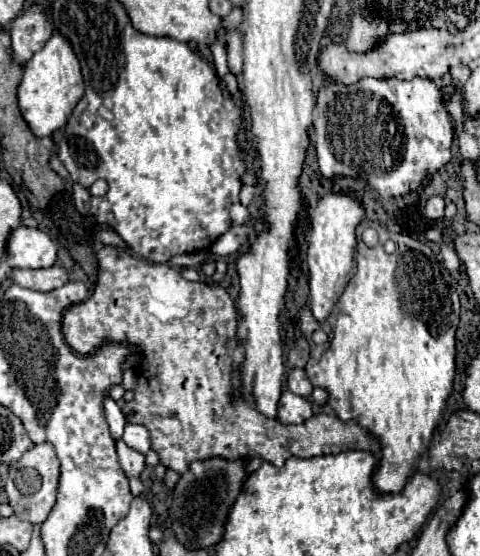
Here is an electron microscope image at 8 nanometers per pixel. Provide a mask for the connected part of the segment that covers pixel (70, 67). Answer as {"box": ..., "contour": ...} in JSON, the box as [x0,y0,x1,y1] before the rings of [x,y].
{"box":[19,32,83,136],"contour":[[[59,32],[51,36],[51,40],[33,54],[33,58],[25,64],[23,80],[19,84],[19,108],[23,118],[27,120],[31,132],[35,136],[51,136],[55,130],[67,124],[67,118],[73,112],[73,106],[83,98],[83,76],[77,56],[69,46],[67,38]]]}

